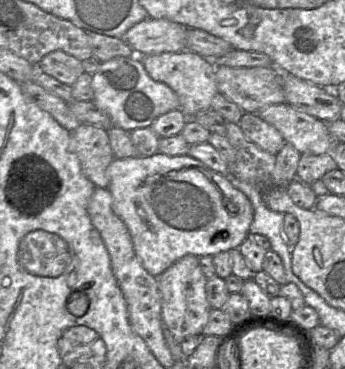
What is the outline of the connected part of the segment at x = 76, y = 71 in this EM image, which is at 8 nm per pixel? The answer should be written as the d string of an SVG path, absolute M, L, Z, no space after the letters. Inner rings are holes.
M63 51L46 55L36 66L43 73L70 87L85 73L82 61Z

